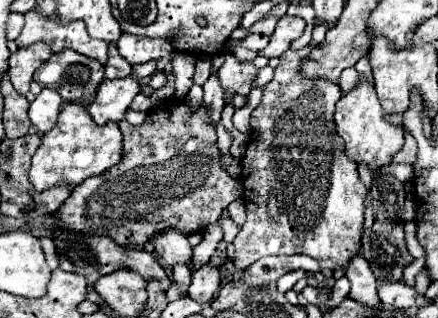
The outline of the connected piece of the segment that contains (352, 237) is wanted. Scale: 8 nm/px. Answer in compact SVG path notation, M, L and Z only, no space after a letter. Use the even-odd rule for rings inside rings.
M315 26L313 40L303 50L287 50L279 56L279 64L275 68L273 80L263 86L261 104L251 112L251 140L247 144L247 152L241 160L243 172L243 194L245 194L245 210L247 220L241 226L239 234L233 240L233 264L237 270L247 270L253 262L263 256L273 254L305 254L313 260L331 262L331 268L345 268L347 262L357 256L361 248L361 234L363 234L363 212L365 212L365 196L367 188L359 180L357 166L347 160L343 152L343 140L335 132L335 104L341 98L341 88L335 82L327 80L307 80L299 74L299 66L305 56L325 40L325 26ZM269 194L277 194L279 204L279 218L271 218L267 214Z

